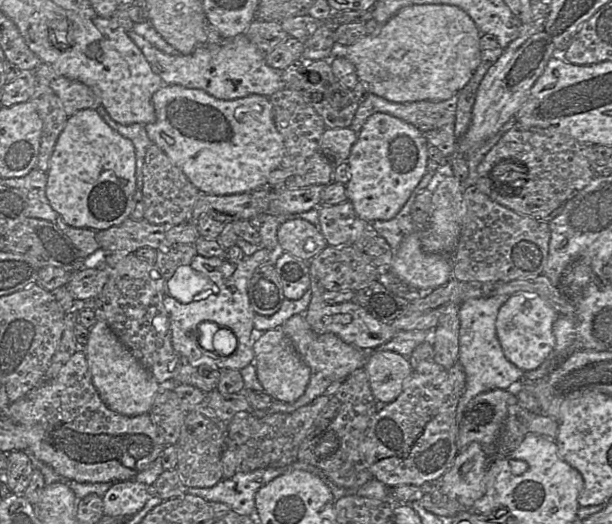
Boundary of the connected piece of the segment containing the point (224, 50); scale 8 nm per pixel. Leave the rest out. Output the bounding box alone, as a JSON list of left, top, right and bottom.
[127,31,287,100]

